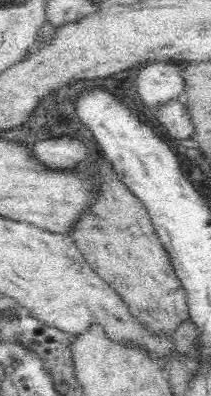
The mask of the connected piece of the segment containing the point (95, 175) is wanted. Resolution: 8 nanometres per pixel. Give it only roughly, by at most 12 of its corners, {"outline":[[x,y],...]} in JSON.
{"outline":[[101,154],[68,230],[90,268],[154,329],[187,294],[142,201]]}

